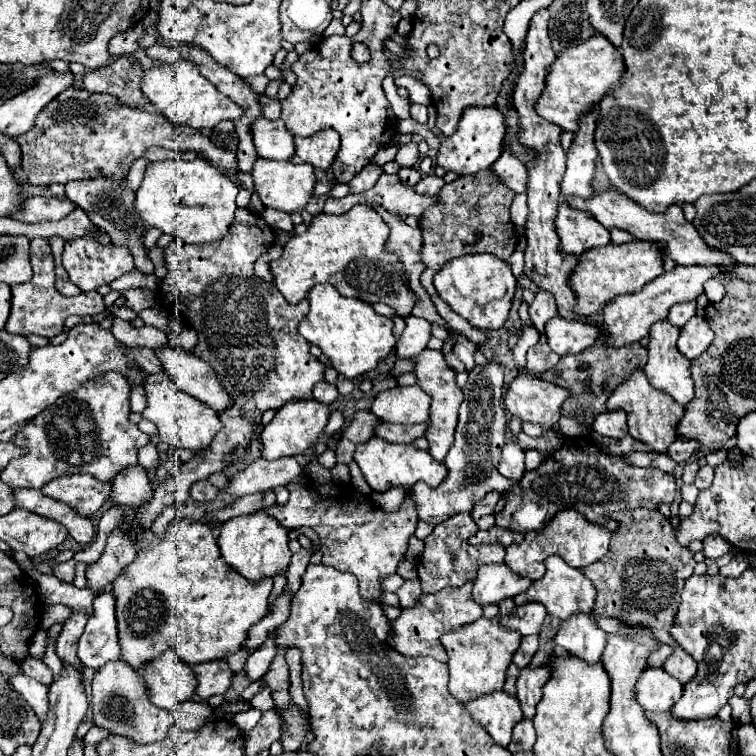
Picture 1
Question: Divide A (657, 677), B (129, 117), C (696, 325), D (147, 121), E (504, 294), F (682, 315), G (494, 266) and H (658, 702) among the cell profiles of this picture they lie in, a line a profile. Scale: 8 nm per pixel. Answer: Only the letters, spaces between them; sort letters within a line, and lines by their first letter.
A H
B D
C
E G
F

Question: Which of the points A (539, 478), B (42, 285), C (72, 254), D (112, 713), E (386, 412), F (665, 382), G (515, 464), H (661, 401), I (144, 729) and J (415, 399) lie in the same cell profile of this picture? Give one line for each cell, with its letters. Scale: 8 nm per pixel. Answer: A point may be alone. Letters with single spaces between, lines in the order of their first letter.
A
B
C
D I
E J
F
G
H

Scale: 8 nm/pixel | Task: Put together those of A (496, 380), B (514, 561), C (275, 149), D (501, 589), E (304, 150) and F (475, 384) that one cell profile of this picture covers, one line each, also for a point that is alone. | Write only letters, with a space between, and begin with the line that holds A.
A F
B
C
D
E

